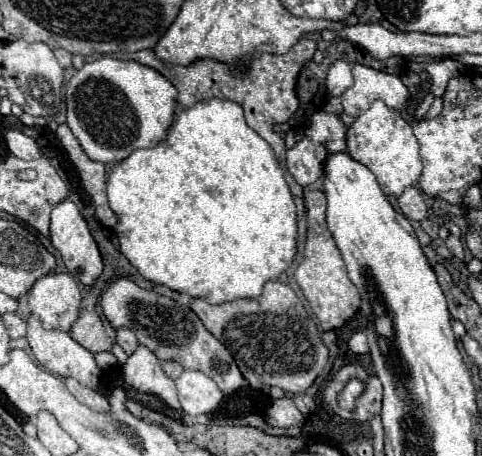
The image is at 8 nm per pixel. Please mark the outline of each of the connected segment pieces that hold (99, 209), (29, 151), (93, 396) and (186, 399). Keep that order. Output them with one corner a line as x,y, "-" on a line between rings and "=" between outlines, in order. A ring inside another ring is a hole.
61,123
57,127
57,137
63,143
65,151
69,153
71,163
75,165
75,169
81,175
81,183
85,187
85,191
91,195
93,205
95,205
95,215
97,219
105,225
105,227
113,227
117,223
115,213
111,211
109,203
107,203
107,183
105,183
105,165
103,163
95,163
91,161
83,149
79,147
77,139
73,137
71,129
=
11,129
7,131
5,135
5,142
8,148
8,155
15,155
19,159
25,159
25,161
31,161
31,159
38,159
42,155
36,141
33,141
31,137
23,135
21,131
17,129
=
71,377
65,379
65,385
67,385
69,391
71,391
81,403
85,403
87,407
91,407
91,409
95,409
95,411
101,411
101,413
107,413
107,411
109,411
107,399
105,399
103,395
99,395
97,391
93,391
93,389
89,389
89,387
83,387
79,381
73,381
=
183,371
175,385
179,389
181,409
189,415
211,413
223,399
217,383
201,371

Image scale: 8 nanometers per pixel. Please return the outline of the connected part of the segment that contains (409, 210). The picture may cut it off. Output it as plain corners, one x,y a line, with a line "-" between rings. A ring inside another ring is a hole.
407,187
399,197
397,197
399,209
407,219
423,221
427,217
427,205
423,201
423,195
417,187

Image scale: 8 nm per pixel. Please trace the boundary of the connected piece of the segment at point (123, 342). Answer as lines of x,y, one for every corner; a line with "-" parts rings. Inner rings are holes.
125,327
117,329
117,343
123,347
123,351
125,351
127,355
131,355
131,353
137,349
137,345
139,345
135,333
133,333
131,329
125,329

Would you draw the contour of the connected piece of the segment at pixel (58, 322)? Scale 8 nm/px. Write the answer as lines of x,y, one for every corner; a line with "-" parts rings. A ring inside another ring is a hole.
49,273
31,287
27,297
33,317
37,317
45,329
69,331
77,321
81,293
71,275

